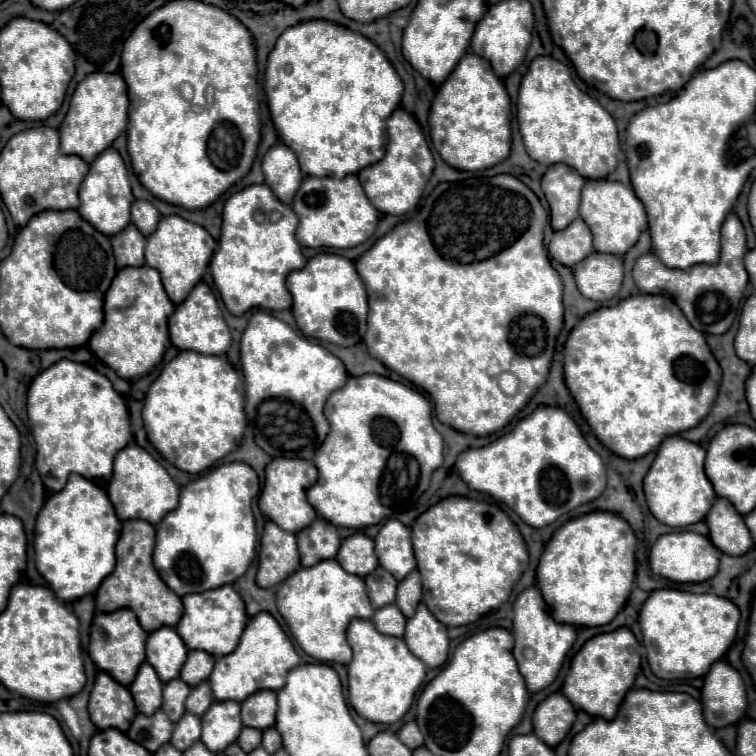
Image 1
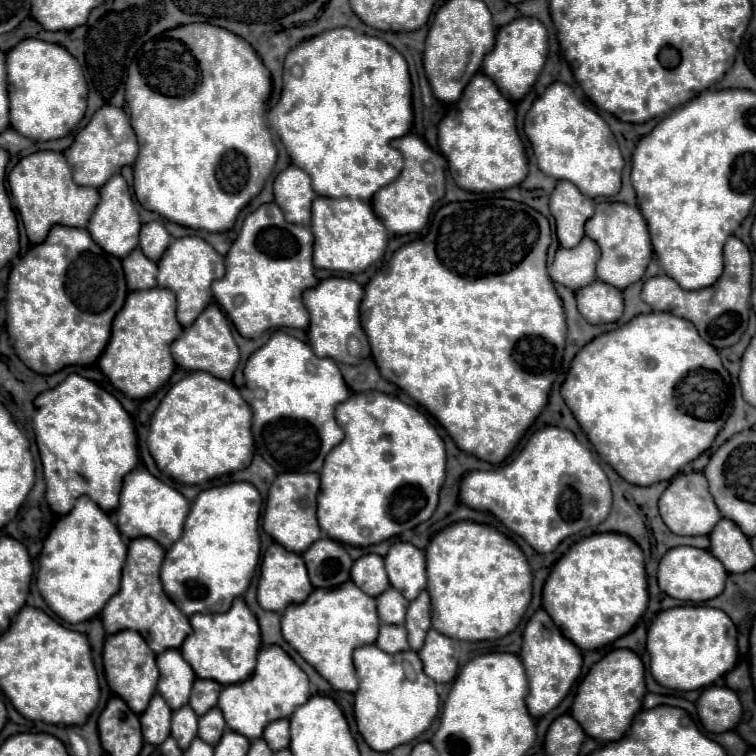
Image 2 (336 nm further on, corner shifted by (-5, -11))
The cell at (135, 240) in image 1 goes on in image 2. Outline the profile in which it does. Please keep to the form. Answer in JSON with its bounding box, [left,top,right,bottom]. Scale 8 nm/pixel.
[123,248,157,290]

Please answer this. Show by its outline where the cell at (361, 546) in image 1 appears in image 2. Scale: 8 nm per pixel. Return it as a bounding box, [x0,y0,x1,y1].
[351,554,389,596]

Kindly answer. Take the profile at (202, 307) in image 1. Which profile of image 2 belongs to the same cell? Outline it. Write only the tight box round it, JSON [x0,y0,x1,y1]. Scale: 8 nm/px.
[171,304,239,380]

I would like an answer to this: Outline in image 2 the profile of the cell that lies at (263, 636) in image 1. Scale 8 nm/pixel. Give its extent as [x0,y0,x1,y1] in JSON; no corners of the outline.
[219,644,309,740]

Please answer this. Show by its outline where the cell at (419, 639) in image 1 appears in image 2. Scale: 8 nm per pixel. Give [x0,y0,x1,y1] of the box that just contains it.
[417,628,461,684]

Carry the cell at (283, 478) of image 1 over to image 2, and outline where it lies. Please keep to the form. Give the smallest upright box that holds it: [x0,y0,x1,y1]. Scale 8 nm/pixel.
[263,472,321,554]

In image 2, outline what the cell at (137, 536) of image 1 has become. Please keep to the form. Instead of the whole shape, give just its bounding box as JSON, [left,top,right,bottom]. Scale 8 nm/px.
[101,538,191,654]

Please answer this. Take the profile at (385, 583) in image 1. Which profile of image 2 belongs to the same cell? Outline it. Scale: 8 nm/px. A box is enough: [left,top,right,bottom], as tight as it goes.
[375,588,409,624]

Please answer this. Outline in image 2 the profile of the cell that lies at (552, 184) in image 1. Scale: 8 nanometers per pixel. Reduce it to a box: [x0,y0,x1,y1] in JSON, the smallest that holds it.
[551,182,593,248]

